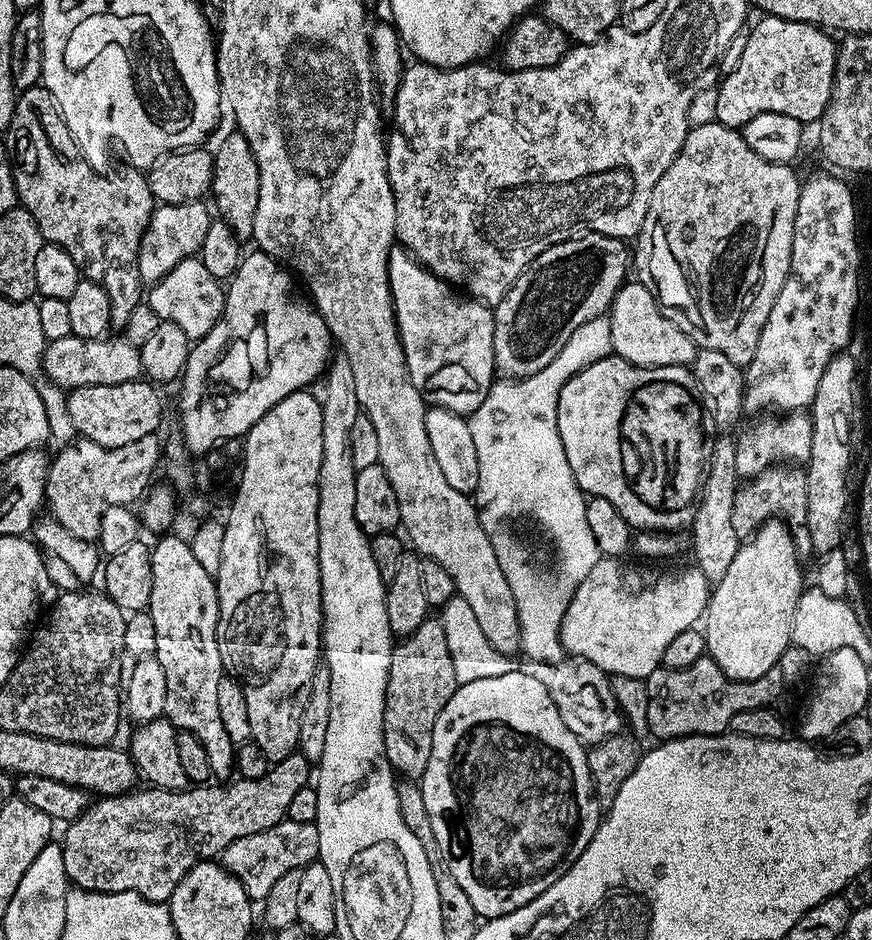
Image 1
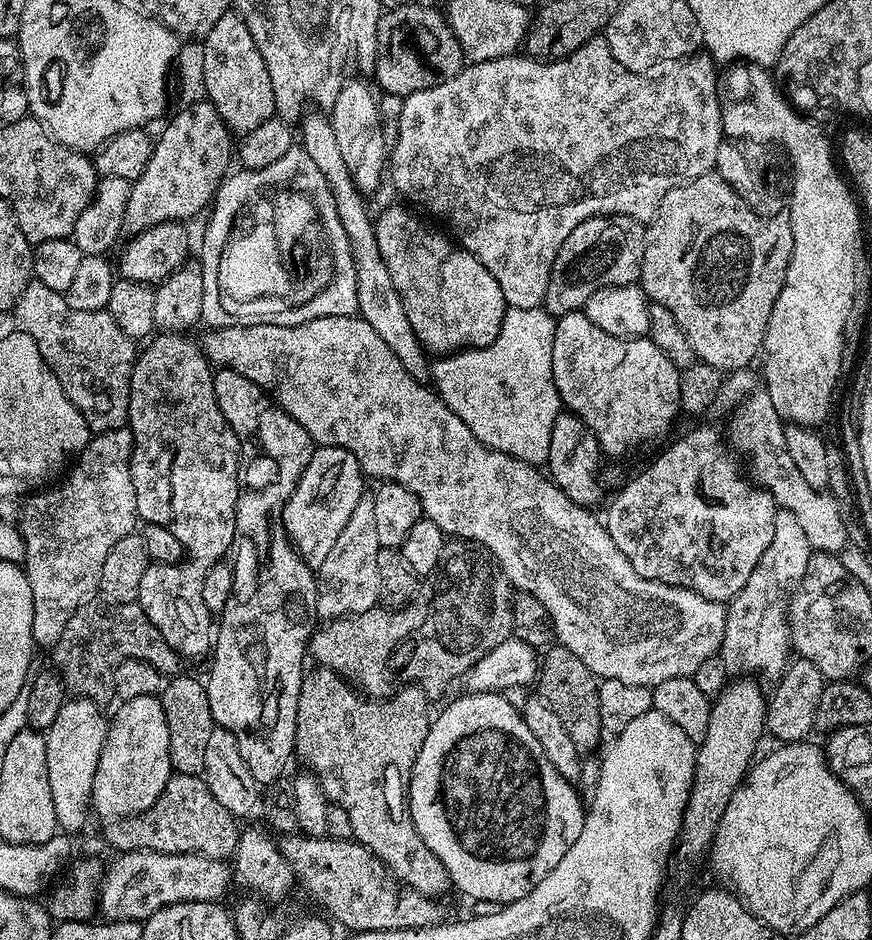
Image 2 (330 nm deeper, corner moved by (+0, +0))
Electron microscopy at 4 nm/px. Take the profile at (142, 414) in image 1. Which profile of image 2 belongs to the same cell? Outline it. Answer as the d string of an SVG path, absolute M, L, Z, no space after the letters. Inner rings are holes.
M33 279L26 286L26 290L22 290L14 315L16 315L15 327L30 334L30 338L34 338L34 343L38 345L38 354L42 354L42 358L50 366L58 382L62 382L62 390L66 398L74 402L74 406L80 411L82 418L86 418L93 433L109 432L127 425L130 378L138 348L129 336L118 330L118 322L114 322L108 311L74 310L64 301L61 293L50 290L50 286L42 286L42 282Z

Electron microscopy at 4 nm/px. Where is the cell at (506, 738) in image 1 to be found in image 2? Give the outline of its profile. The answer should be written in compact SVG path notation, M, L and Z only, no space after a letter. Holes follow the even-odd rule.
M468 692L463 695L450 701L437 716L435 713L434 719L429 723L426 742L422 742L422 750L412 767L412 780L408 783L408 809L422 842L426 842L426 846L430 846L434 854L438 854L442 866L446 866L448 879L454 888L465 892L472 900L485 900L488 906L513 904L516 900L526 898L530 890L538 886L538 882L542 882L542 878L546 878L546 874L550 874L550 870L554 870L558 862L562 862L562 854L566 854L566 850L574 846L574 838L582 834L586 804L585 801L584 804L580 801L581 793L577 785L562 778L562 774L554 770L550 758L546 758L546 753L542 751L538 738L530 734L530 726L526 726L521 709L517 705L515 708L507 700L507 695L498 692Z

